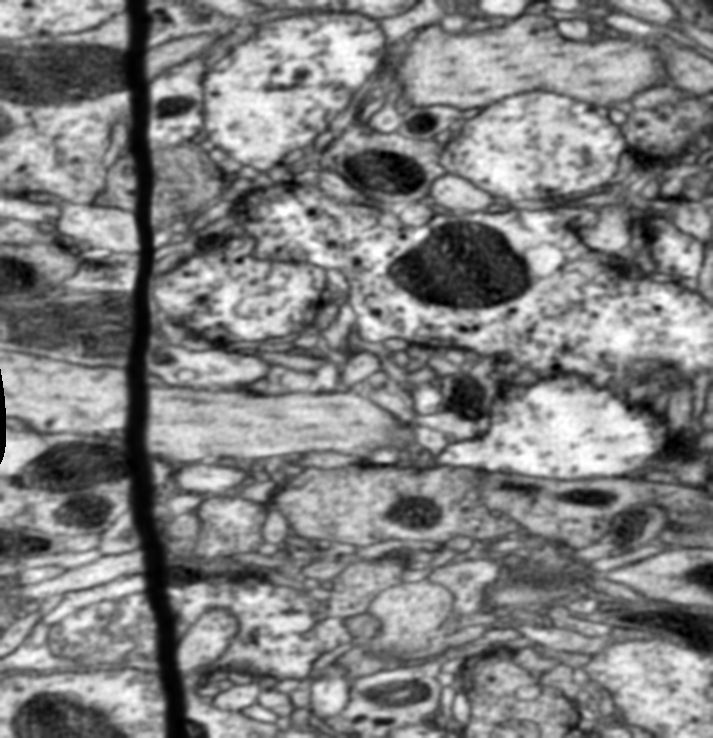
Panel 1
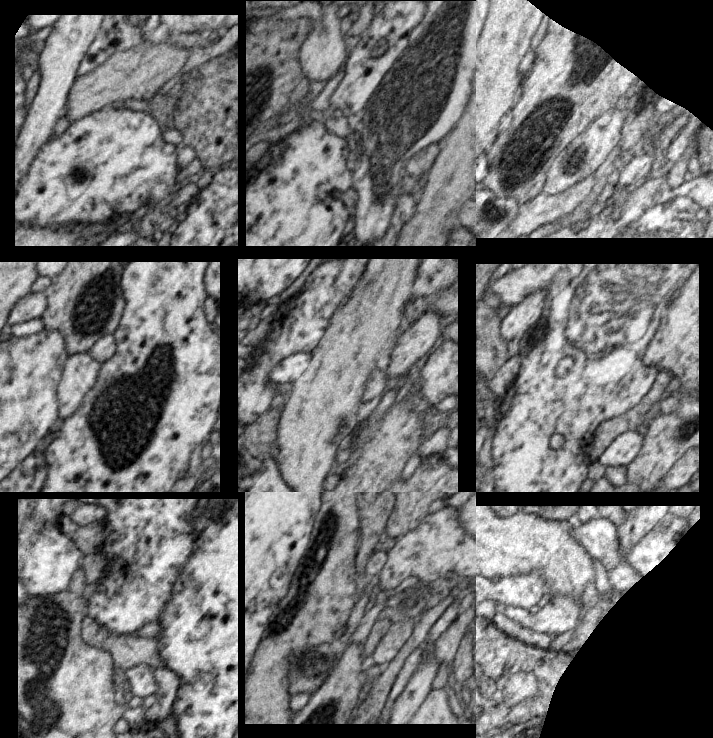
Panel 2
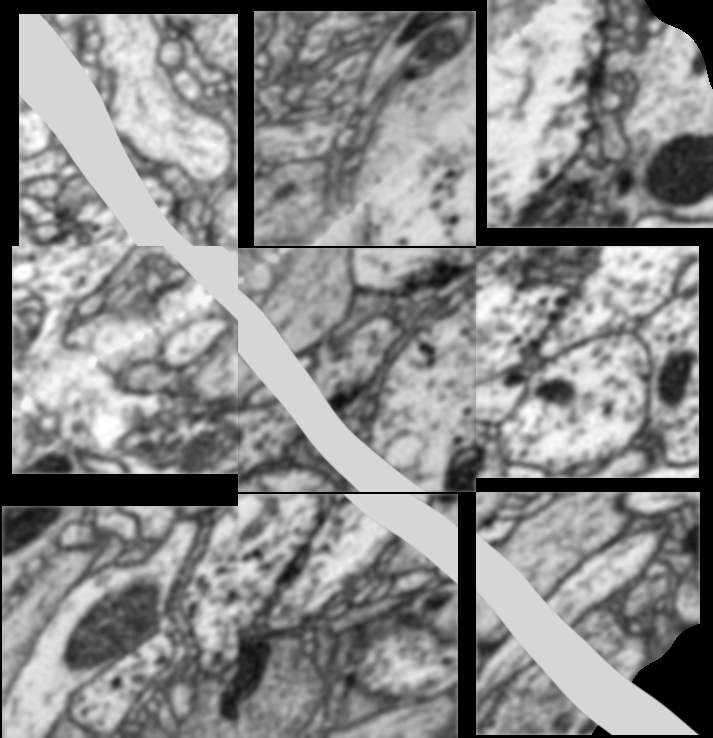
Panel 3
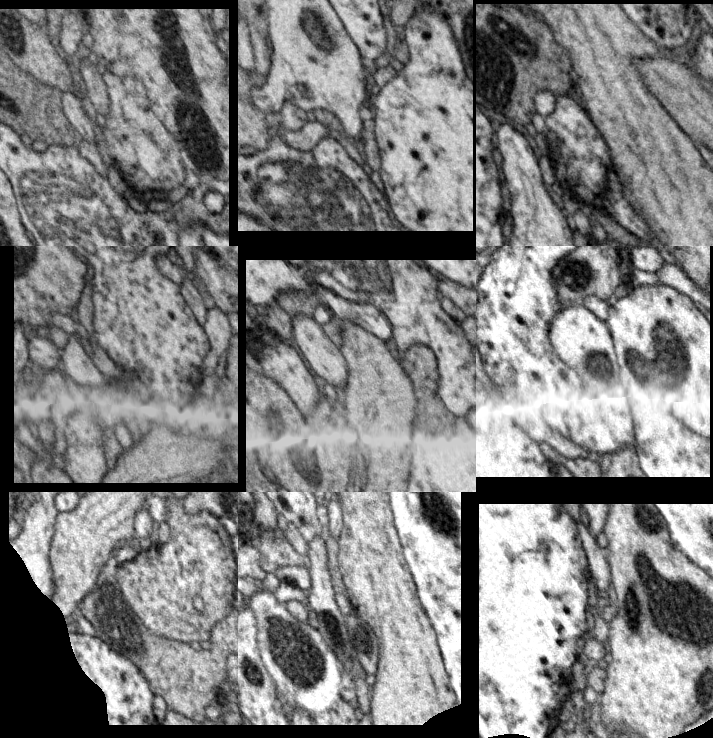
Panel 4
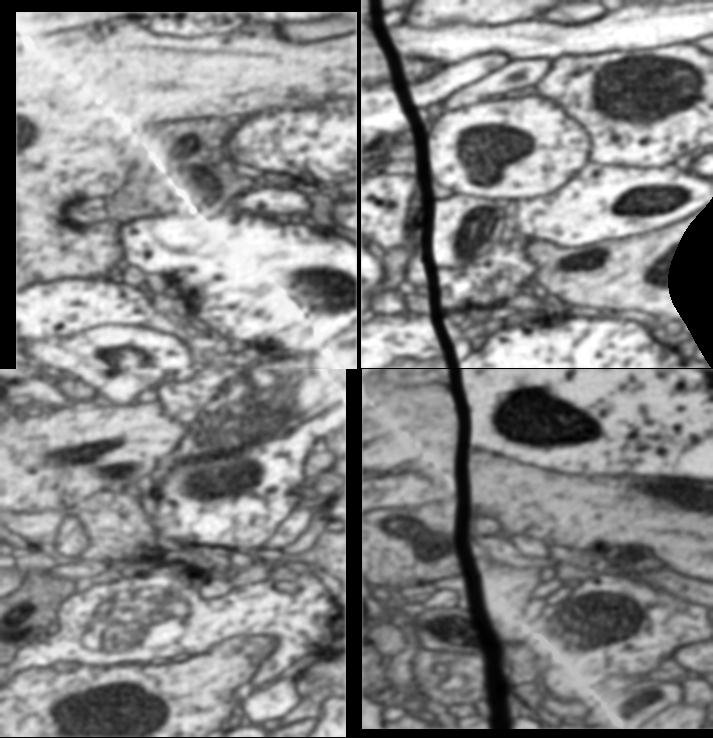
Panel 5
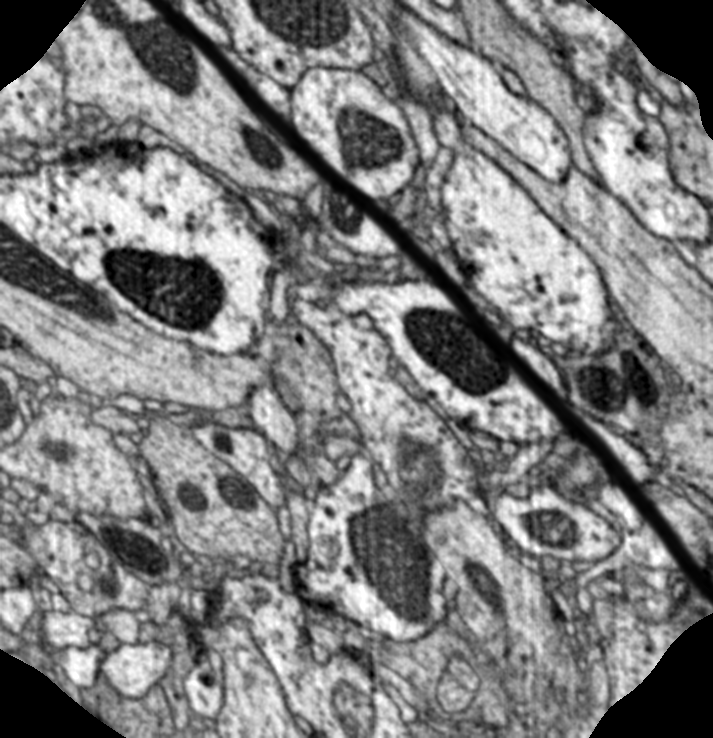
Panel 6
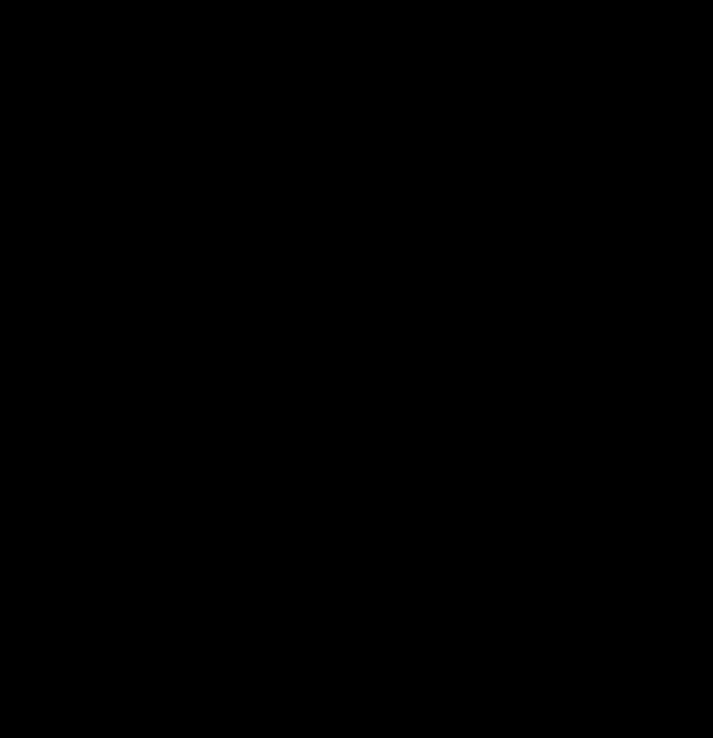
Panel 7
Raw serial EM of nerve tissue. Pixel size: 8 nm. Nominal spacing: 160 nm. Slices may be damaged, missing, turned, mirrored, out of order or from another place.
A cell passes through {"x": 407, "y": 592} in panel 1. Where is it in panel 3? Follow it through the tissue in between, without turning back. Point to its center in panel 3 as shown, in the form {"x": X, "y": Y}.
{"x": 147, "y": 110}

